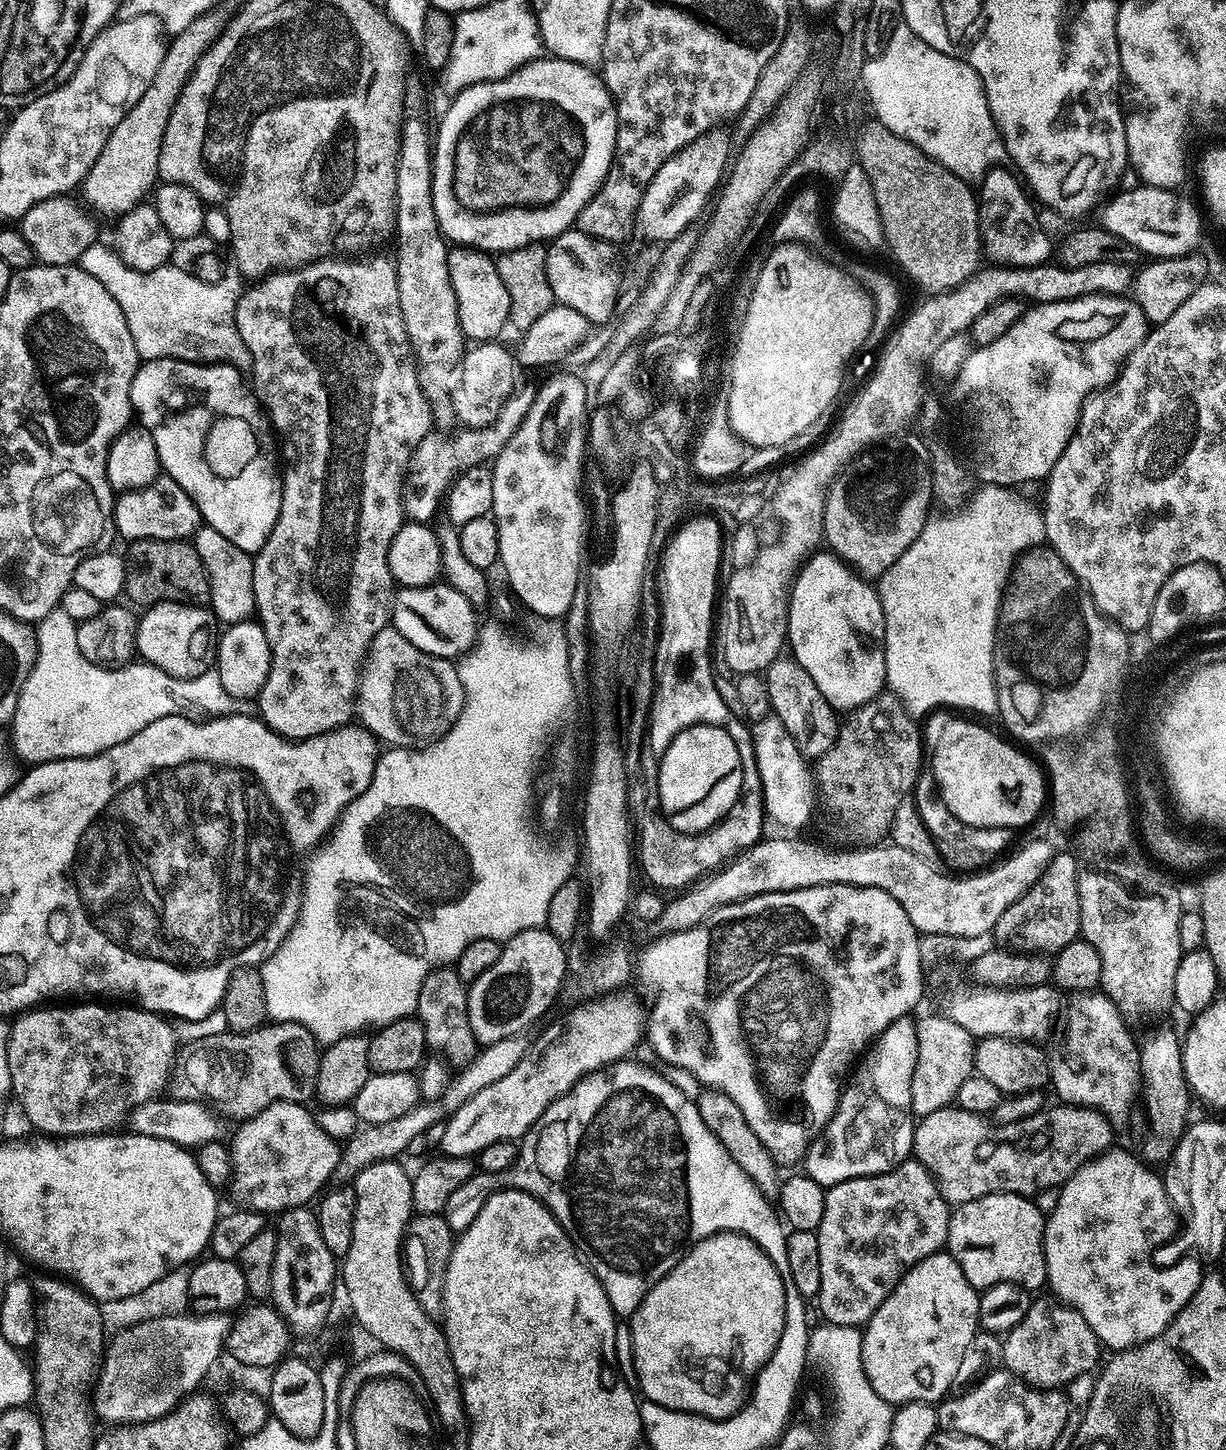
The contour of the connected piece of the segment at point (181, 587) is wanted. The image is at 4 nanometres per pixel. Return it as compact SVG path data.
M133 540L127 548L128 552L123 553L123 595L129 596L133 605L183 602L204 606L211 601L210 582L202 558L196 553L195 543L188 540Z

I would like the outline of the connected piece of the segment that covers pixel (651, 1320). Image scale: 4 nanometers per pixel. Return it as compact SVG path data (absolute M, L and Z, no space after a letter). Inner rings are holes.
M715 1232L714 1235L698 1241L685 1252L684 1257L667 1272L660 1281L644 1295L644 1301L636 1308L630 1317L632 1323L632 1368L636 1371L635 1387L639 1395L656 1405L666 1406L674 1411L684 1411L708 1416L712 1420L725 1420L738 1413L747 1403L750 1385L757 1372L774 1354L778 1346L778 1338L782 1338L784 1315L786 1314L786 1294L782 1286L782 1278L768 1257L755 1242L740 1232Z

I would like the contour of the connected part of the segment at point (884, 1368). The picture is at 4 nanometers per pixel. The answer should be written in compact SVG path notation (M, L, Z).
M941 1250L919 1260L913 1268L905 1271L894 1291L885 1298L882 1306L878 1306L863 1329L862 1366L874 1394L893 1406L910 1402L932 1404L945 1399L954 1382L954 1374L958 1374L962 1354L970 1338L974 1338L979 1323L980 1292L966 1282L962 1266L958 1266L948 1251Z

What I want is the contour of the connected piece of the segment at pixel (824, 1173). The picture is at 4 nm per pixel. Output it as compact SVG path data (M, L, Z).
M911 1015L892 1020L890 1026L886 1026L886 1030L882 1030L882 1034L863 1053L858 1067L843 1085L836 1113L826 1129L828 1149L823 1152L820 1146L809 1148L802 1161L806 1175L827 1190L850 1178L892 1172L913 1155L914 1117L910 1082L917 1062L916 1020Z

